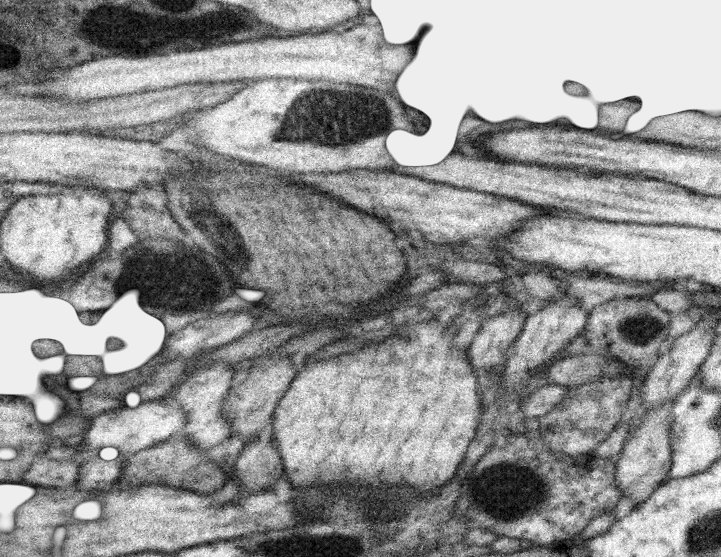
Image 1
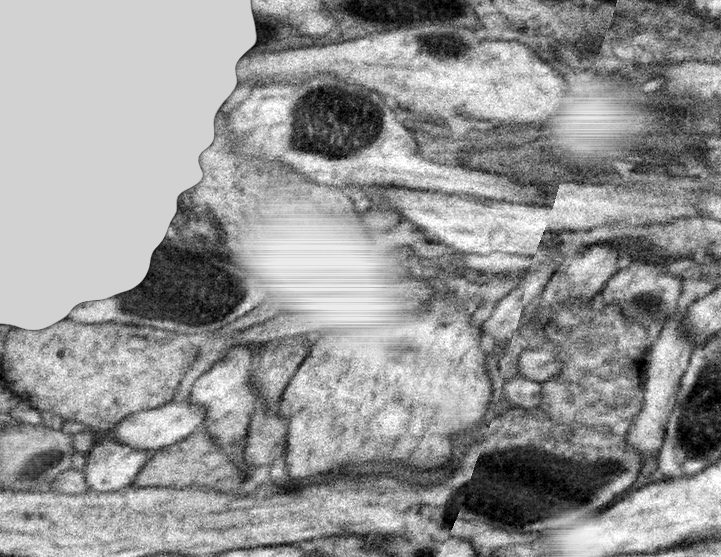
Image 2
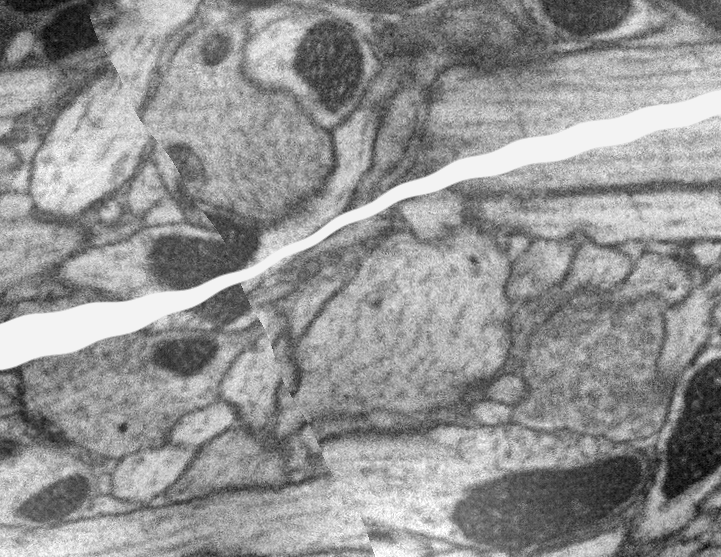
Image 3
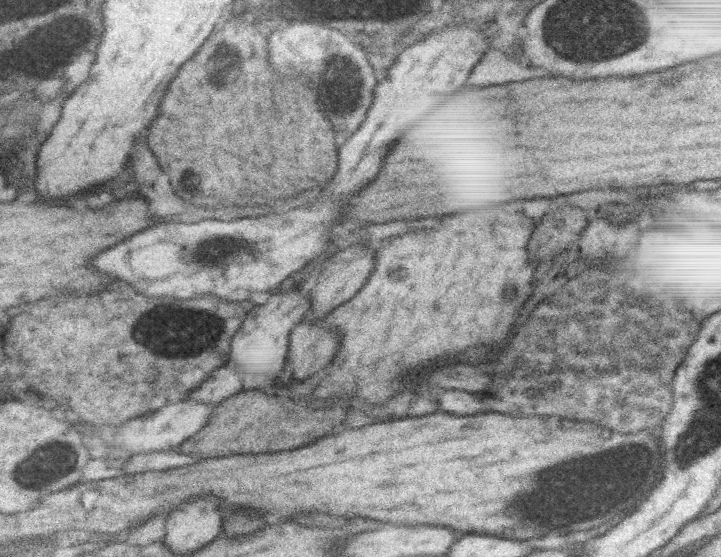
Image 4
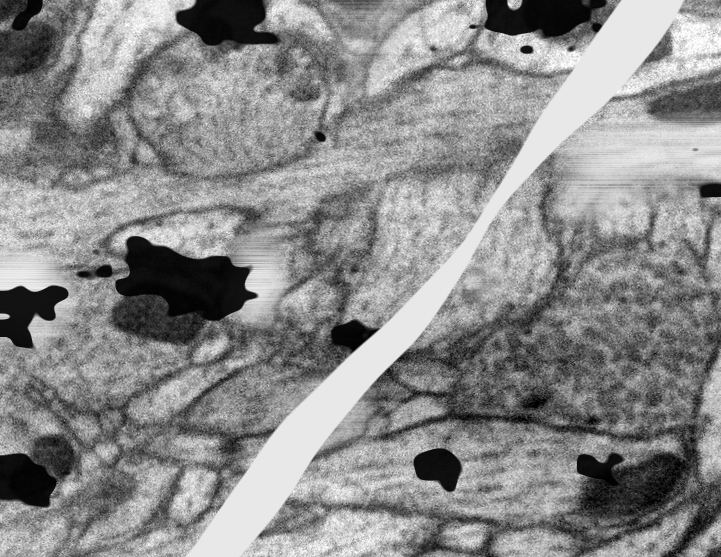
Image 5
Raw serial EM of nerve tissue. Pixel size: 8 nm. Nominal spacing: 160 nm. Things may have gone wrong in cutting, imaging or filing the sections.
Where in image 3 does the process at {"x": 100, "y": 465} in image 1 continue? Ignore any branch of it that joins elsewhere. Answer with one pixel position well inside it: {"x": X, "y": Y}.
{"x": 141, "y": 477}

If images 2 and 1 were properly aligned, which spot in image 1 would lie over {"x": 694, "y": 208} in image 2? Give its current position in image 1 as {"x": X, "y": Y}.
{"x": 690, "y": 221}

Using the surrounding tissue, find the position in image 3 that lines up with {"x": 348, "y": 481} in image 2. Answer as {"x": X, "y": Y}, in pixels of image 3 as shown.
{"x": 351, "y": 468}

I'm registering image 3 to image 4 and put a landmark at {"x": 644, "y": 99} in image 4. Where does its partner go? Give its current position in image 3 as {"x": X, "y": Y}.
{"x": 634, "y": 75}

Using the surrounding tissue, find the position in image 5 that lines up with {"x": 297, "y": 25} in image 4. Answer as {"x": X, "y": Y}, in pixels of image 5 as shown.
{"x": 289, "y": 18}

